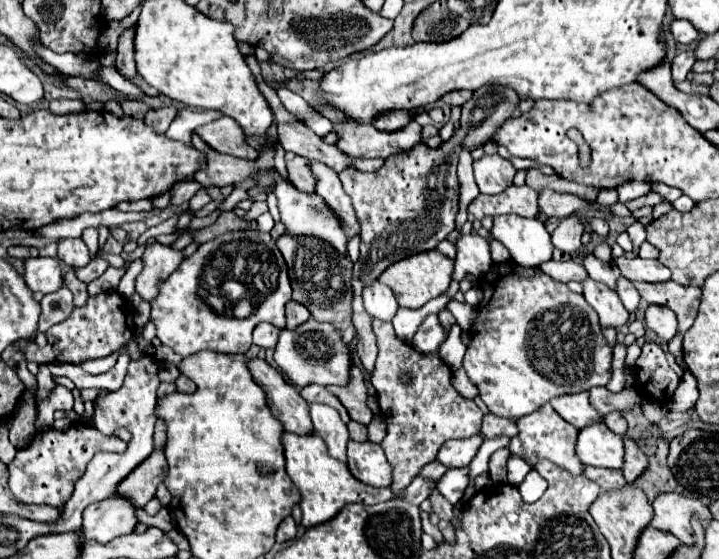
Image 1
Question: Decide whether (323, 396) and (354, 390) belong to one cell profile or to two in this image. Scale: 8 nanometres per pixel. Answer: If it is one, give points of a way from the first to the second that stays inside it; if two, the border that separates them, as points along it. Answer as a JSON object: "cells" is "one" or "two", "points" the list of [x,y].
{"cells":"two","points":[[326,386],[327,391],[335,395],[335,397],[337,397],[337,399],[341,401],[343,407],[345,407],[347,413],[349,414],[350,420]]}

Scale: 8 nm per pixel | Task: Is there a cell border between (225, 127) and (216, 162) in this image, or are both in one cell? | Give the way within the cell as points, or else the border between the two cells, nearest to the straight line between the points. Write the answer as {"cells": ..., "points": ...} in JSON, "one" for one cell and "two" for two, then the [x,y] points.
{"cells":"two","points":[[194,133],[199,135],[203,141],[206,141],[210,148],[216,149],[219,153],[226,153],[227,155],[255,163]]}

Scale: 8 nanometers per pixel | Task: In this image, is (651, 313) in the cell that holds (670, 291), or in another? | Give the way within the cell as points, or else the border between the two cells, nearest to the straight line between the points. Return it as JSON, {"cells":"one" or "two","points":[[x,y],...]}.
{"cells":"two","points":[[650,304],[669,307],[676,315],[678,321],[677,332],[672,340],[667,342]]}

